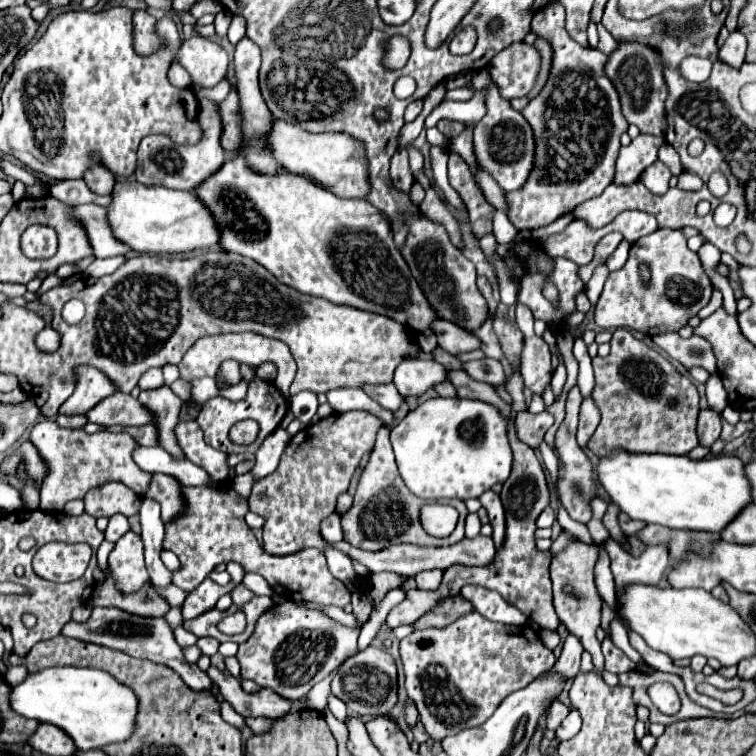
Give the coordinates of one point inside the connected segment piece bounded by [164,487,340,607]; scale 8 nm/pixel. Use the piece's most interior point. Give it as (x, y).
(212, 530)

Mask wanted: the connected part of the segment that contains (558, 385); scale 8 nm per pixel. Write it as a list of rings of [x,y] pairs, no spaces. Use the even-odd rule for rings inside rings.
[[[556,347],[556,351],[554,351],[554,355],[556,355],[558,361],[560,361],[558,367],[556,367],[556,371],[554,371],[554,375],[552,375],[552,391],[554,391],[554,397],[558,397],[560,391],[562,391],[564,381],[566,381],[566,367],[564,367],[564,361],[562,361],[562,355],[560,355],[558,347]]]

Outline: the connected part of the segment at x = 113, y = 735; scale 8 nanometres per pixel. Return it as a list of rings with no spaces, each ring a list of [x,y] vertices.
[[[52,667],[46,671],[38,671],[36,675],[28,675],[24,683],[12,687],[10,703],[16,713],[28,719],[38,719],[40,723],[52,723],[66,731],[80,751],[102,749],[110,743],[122,743],[132,737],[136,729],[136,715],[138,715],[138,699],[128,685],[120,685],[116,677],[108,675],[100,669],[78,669],[78,667]]]

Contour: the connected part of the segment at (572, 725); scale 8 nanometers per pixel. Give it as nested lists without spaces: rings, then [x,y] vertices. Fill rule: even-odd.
[[[572,709],[572,711],[570,711],[570,715],[562,721],[562,725],[556,729],[556,739],[558,739],[558,741],[572,739],[572,737],[580,731],[580,725],[582,725],[580,713],[578,713],[576,709]]]

